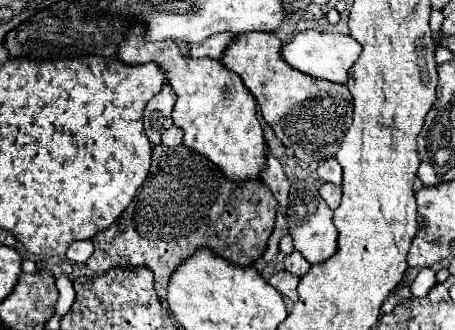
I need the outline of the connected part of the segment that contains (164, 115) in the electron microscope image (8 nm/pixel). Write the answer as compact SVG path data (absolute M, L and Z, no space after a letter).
M163 83L161 91L147 103L143 123L145 123L145 133L153 145L161 143L161 135L173 125L171 121L171 109L175 105L175 91L171 89L169 83Z

